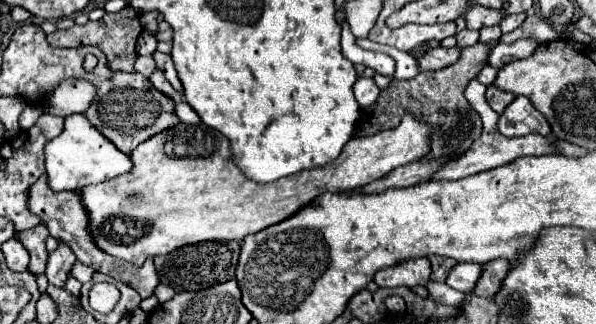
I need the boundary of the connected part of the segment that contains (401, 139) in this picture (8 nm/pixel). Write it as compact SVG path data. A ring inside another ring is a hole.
M405 114L401 124L393 130L385 130L369 138L351 138L343 146L341 156L323 168L303 170L275 180L273 184L257 184L247 180L241 174L241 170L231 162L229 140L221 132L211 130L205 124L185 126L183 122L177 122L177 126L147 138L129 154L133 162L133 170L129 174L111 182L81 188L79 194L81 202L85 204L85 210L89 212L89 232L97 248L101 248L109 256L141 266L147 258L169 254L171 250L187 244L197 244L205 240L243 240L245 236L259 232L269 224L285 220L285 216L289 218L323 192L345 192L351 188L359 188L367 182L379 180L393 168L423 158L429 152L431 132L433 128Z

